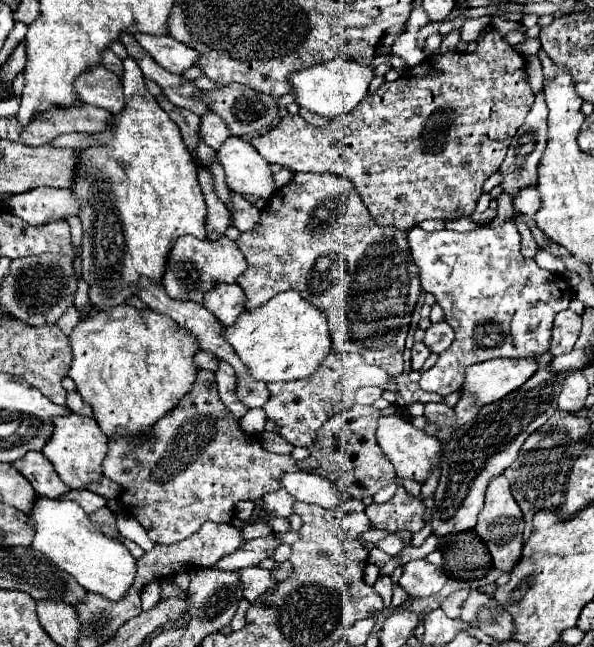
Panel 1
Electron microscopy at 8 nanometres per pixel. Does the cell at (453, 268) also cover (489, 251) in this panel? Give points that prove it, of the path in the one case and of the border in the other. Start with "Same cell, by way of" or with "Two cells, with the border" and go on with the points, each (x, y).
Same cell, by way of (472, 268)

